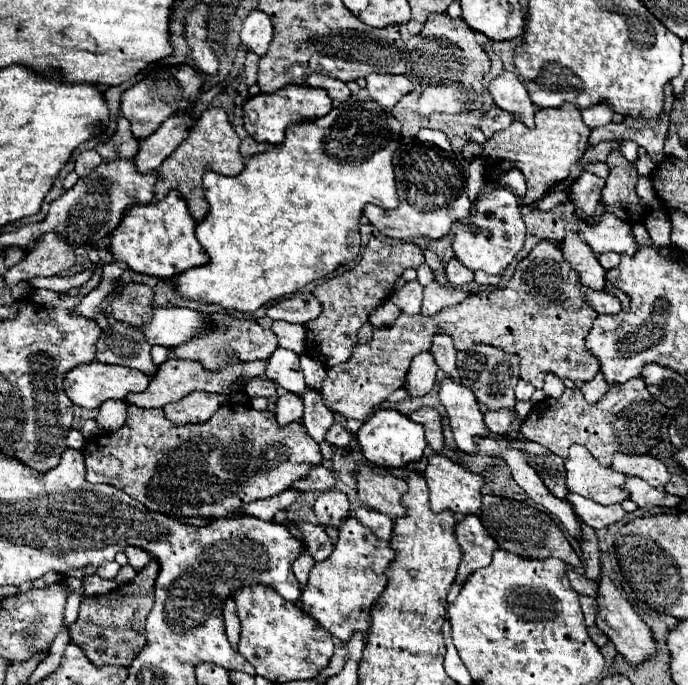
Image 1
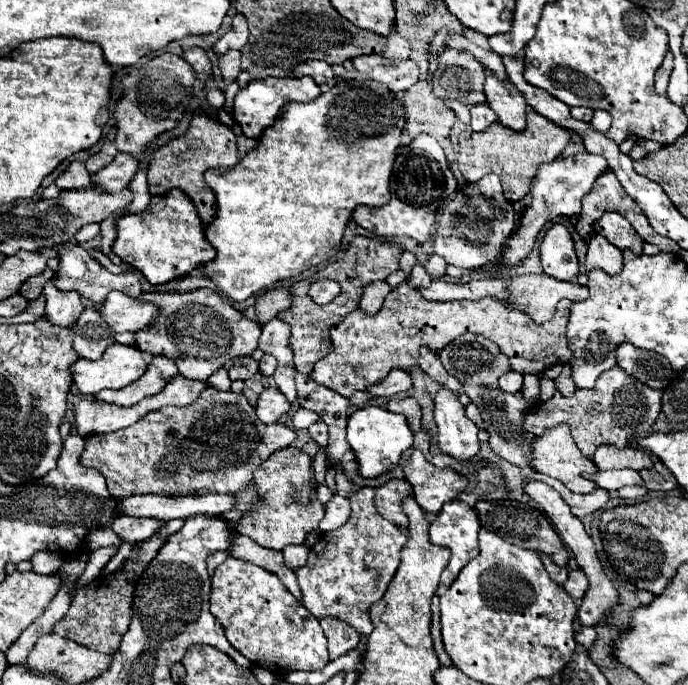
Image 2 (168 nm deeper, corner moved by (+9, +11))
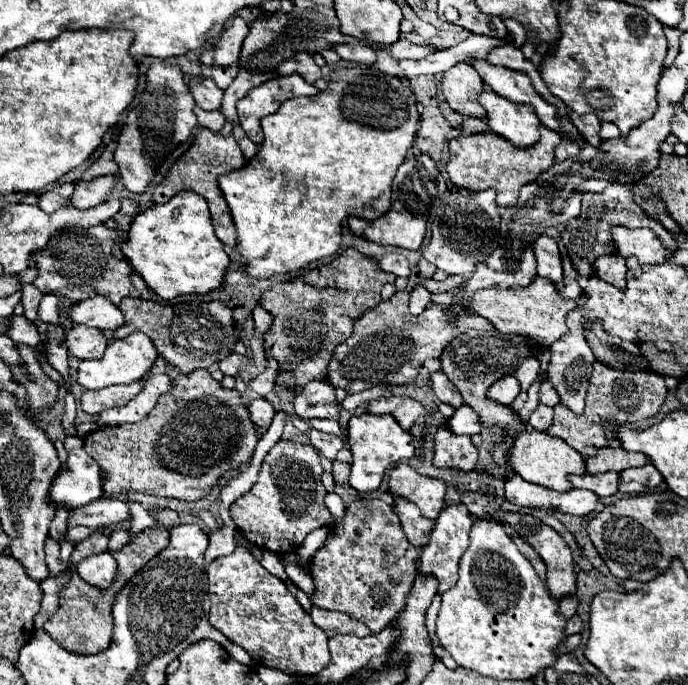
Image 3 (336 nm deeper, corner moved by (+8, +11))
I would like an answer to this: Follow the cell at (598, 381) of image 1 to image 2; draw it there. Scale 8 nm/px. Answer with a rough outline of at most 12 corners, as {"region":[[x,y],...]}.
{"region":[[563,365],[563,373],[555,379],[557,391],[565,397],[575,393],[571,367]]}

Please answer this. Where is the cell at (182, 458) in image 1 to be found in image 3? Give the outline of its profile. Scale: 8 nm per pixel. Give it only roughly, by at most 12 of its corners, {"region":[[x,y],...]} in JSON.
{"region":[[166,373],[144,421],[86,453],[106,493],[196,501],[252,457],[236,389]]}

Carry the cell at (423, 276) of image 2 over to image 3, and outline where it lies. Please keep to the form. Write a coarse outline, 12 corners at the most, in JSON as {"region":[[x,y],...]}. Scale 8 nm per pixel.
{"region":[[424,287],[410,293],[410,313],[420,315],[430,305]]}

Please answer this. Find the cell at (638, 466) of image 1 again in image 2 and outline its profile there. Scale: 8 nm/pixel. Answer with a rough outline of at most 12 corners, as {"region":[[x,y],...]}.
{"region":[[599,445],[593,463],[607,469],[649,469],[651,455]]}

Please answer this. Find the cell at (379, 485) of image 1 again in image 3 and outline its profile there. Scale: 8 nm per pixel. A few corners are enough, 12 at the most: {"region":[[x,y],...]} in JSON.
{"region":[[394,501],[402,529],[414,547],[428,545],[434,521],[406,501]]}

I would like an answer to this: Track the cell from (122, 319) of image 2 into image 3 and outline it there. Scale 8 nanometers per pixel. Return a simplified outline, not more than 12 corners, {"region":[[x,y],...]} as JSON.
{"region":[[100,295],[72,305],[74,325],[114,331],[124,325],[120,309]]}

